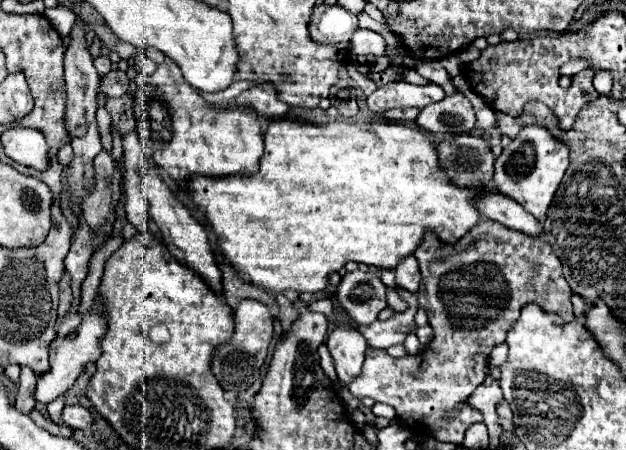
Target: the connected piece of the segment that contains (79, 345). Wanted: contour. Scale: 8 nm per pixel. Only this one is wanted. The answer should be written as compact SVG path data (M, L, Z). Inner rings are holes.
M98 300L94 302L92 310L88 316L84 316L82 324L78 326L78 336L74 340L70 340L68 336L66 338L60 338L60 340L54 340L52 346L50 346L50 370L44 372L36 384L36 390L34 390L34 398L36 402L40 404L48 404L52 402L54 398L58 398L60 394L64 394L66 390L72 388L74 380L80 376L84 364L88 362L96 362L98 356L100 356L100 348L98 348L98 340L104 336L106 332L106 320L100 316L100 304Z

